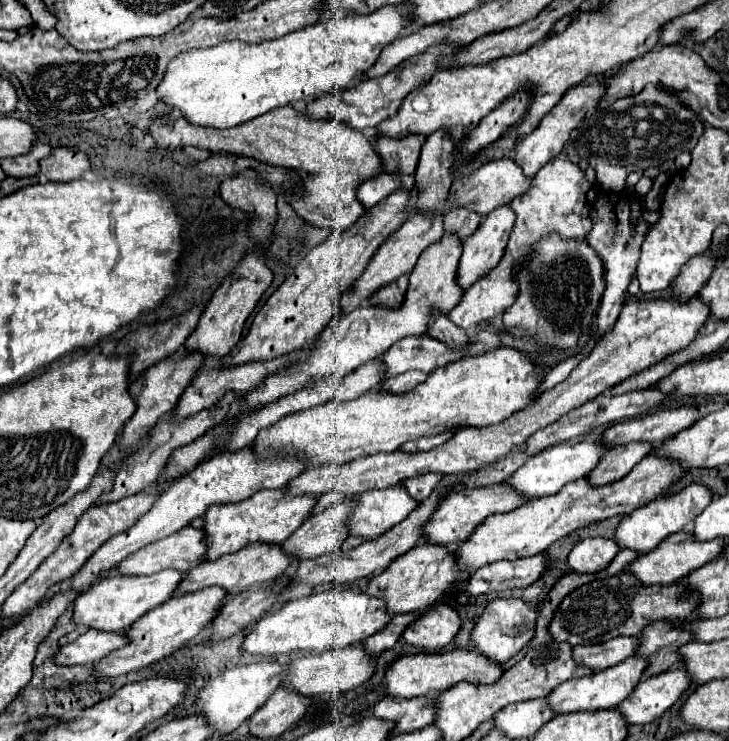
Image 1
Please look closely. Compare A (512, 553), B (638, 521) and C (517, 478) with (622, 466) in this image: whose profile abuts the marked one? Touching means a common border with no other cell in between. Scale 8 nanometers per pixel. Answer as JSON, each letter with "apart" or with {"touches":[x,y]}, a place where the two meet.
{"A":{"touches":[617,479]},"B":"apart","C":{"touches":[597,464]}}

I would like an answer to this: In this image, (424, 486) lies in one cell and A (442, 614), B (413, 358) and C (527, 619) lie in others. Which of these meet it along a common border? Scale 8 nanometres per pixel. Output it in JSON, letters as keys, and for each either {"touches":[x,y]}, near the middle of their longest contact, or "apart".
{"A":"apart","B":"apart","C":"apart"}

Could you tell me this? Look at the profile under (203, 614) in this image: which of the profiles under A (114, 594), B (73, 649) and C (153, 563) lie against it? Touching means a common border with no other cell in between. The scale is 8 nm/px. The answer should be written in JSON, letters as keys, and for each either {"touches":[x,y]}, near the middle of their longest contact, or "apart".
{"A":{"touches":[151,609]},"B":{"touches":[116,649]},"C":"apart"}

